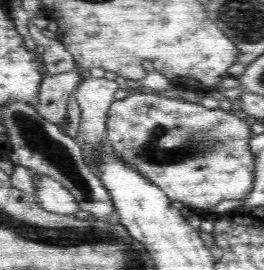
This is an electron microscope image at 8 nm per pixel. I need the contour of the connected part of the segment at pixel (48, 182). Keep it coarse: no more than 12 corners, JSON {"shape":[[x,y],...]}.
{"shape":[[40,174],[36,201],[64,216],[80,210],[70,190]]}

